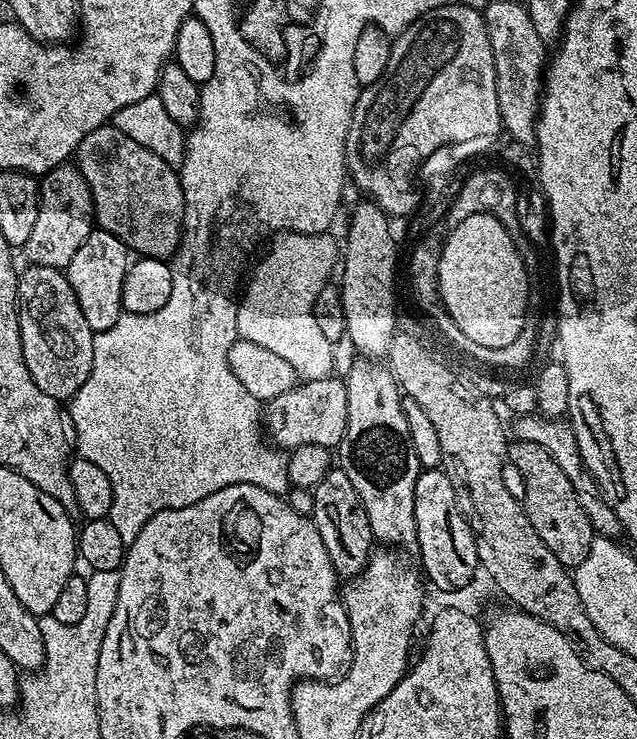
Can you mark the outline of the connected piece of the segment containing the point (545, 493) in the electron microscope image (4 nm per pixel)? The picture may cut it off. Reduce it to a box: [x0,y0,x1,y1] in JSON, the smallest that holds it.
[507,439,594,570]

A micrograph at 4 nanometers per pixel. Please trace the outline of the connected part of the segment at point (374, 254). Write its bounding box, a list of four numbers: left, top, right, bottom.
[338,198,398,361]

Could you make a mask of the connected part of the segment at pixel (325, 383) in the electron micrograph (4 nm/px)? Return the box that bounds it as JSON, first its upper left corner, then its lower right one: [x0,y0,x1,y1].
[262,374,347,450]

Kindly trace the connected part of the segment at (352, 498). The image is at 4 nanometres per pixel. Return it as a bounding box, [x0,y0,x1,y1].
[311,466,374,578]

